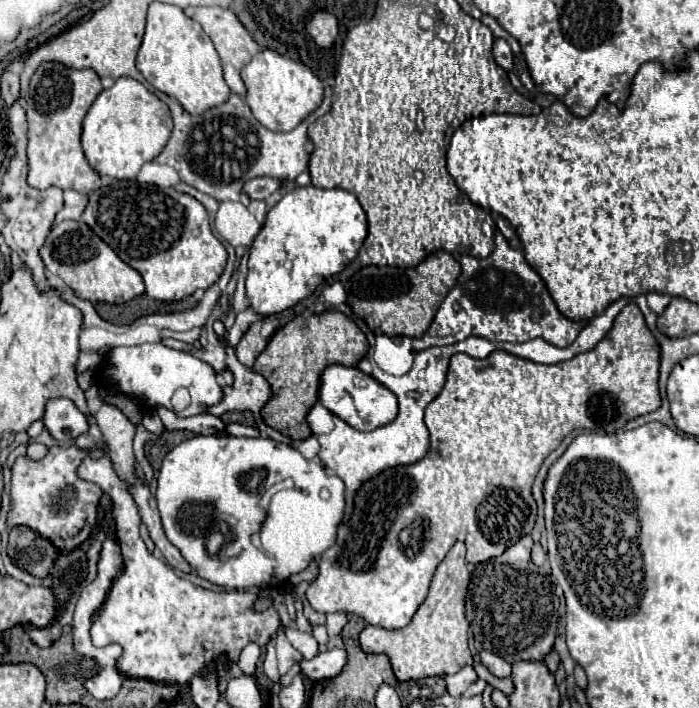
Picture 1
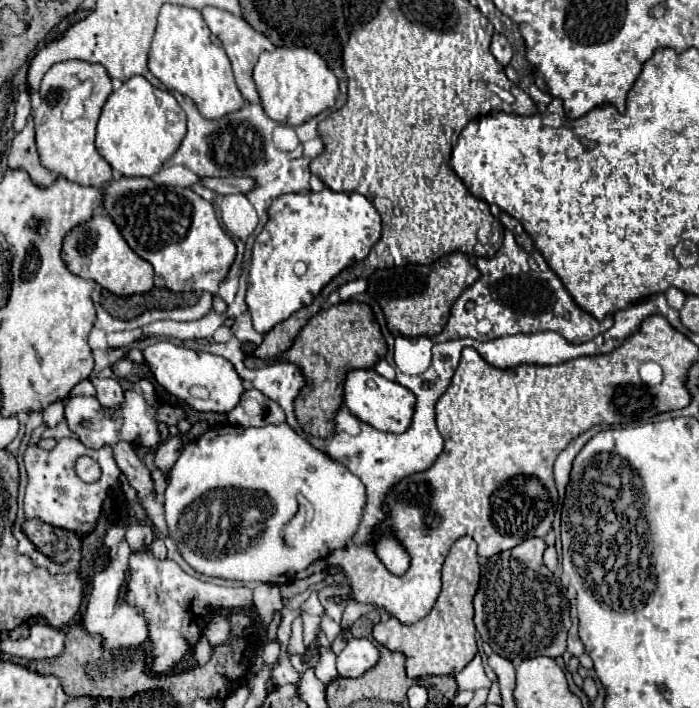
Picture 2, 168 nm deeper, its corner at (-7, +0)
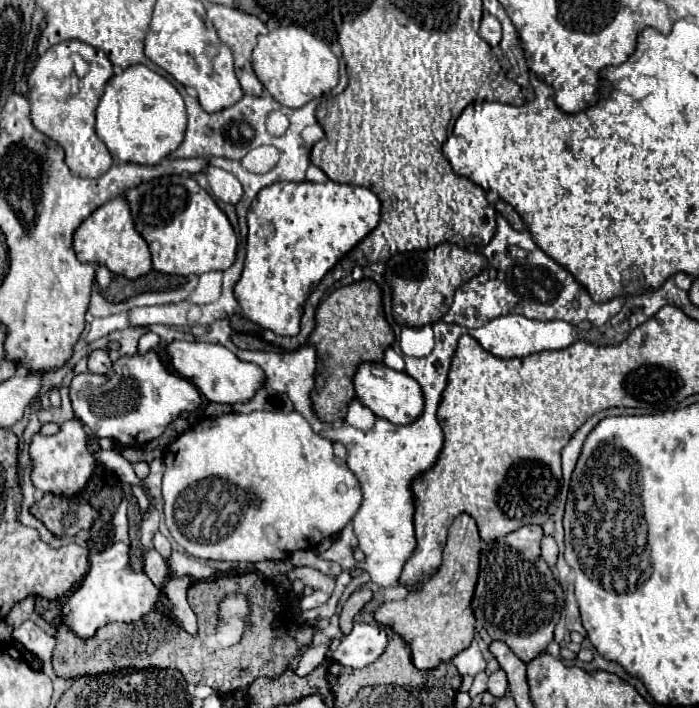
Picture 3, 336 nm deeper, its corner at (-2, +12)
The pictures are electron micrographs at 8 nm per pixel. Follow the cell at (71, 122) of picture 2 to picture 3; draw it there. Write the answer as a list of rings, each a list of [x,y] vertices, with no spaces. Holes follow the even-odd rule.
[[[67,40],[61,44],[51,46],[35,64],[33,72],[29,74],[29,104],[31,104],[31,120],[39,132],[53,138],[57,144],[63,146],[67,156],[67,166],[73,174],[83,178],[99,178],[103,176],[111,164],[113,158],[95,134],[95,108],[99,104],[99,98],[103,96],[105,84],[113,76],[113,64],[105,56],[103,50],[93,48],[79,40]],[[71,54],[79,54],[89,64],[89,74],[85,76],[85,88],[81,88],[77,94],[71,94],[69,84],[73,76],[73,60]]]

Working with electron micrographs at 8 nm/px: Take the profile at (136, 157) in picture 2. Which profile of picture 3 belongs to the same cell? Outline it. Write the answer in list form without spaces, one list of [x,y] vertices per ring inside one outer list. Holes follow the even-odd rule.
[[[143,64],[129,66],[127,70],[123,70],[123,74],[113,76],[107,82],[105,94],[97,106],[97,124],[95,124],[97,136],[105,142],[111,156],[121,162],[133,162],[143,166],[159,164],[163,158],[167,158],[171,152],[179,148],[179,144],[185,138],[185,128],[187,128],[187,112],[181,94],[165,76],[149,70]]]

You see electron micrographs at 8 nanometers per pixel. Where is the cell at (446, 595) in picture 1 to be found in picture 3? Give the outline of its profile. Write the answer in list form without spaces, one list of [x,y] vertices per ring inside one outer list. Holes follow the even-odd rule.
[[[459,514],[451,528],[443,550],[443,564],[437,574],[411,590],[403,600],[383,602],[375,612],[379,624],[391,626],[409,646],[413,664],[419,670],[437,668],[441,662],[453,660],[463,652],[475,634],[475,616],[471,610],[471,598],[479,576],[479,554],[481,538],[475,520],[469,514]]]

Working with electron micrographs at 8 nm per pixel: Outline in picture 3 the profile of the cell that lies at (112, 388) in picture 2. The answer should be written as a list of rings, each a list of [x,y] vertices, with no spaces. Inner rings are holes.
[[[91,350],[89,352],[89,370],[95,374],[107,374],[111,370],[111,360],[107,350]]]

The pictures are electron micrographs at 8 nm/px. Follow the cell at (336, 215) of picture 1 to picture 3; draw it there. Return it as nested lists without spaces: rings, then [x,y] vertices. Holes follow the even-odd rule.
[[[275,182],[263,188],[249,206],[247,222],[249,222],[249,236],[247,236],[247,258],[245,268],[235,284],[235,300],[239,302],[243,316],[251,322],[259,324],[265,330],[271,330],[281,336],[297,336],[299,322],[303,314],[303,304],[309,298],[311,290],[321,282],[321,278],[353,248],[357,246],[379,222],[379,198],[363,186],[339,184],[339,182]],[[263,224],[271,224],[275,228],[271,238],[259,240],[257,228]]]

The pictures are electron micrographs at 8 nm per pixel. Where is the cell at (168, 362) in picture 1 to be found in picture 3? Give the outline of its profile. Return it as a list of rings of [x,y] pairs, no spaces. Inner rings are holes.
[[[171,342],[167,346],[171,366],[177,374],[191,380],[199,392],[219,404],[241,404],[249,402],[255,392],[259,392],[265,384],[265,372],[251,362],[241,362],[229,348],[221,344],[207,344],[207,342]]]

